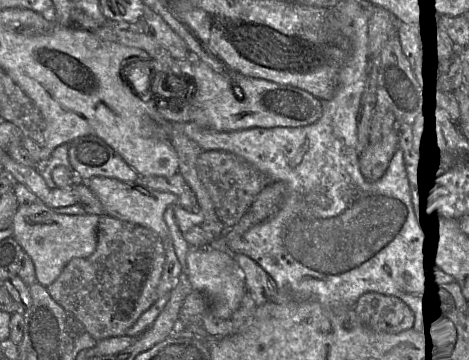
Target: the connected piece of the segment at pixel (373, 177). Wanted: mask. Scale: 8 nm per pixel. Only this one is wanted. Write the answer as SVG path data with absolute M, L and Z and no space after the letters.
M391 130L359 154L360 170L366 180L376 181L384 175L397 146L397 136Z

